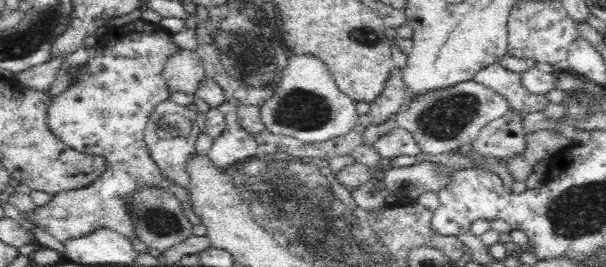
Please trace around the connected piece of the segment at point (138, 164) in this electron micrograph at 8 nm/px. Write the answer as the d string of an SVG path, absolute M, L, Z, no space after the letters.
M140 19L119 28L119 34L105 34L105 38L101 38L99 44L94 47L95 52L90 53L85 66L76 70L74 81L49 104L47 125L53 135L73 150L96 154L107 161L103 174L87 186L54 194L47 204L22 214L25 220L43 228L63 244L67 239L79 238L97 229L111 229L128 239L138 238L134 231L133 218L127 210L128 199L125 198L129 198L145 185L168 190L169 180L165 179L163 171L153 160L144 136L149 116L155 110L154 106L170 98L167 81L162 77L162 72L167 60L180 48L171 42L171 33L152 30L155 30L153 24Z

